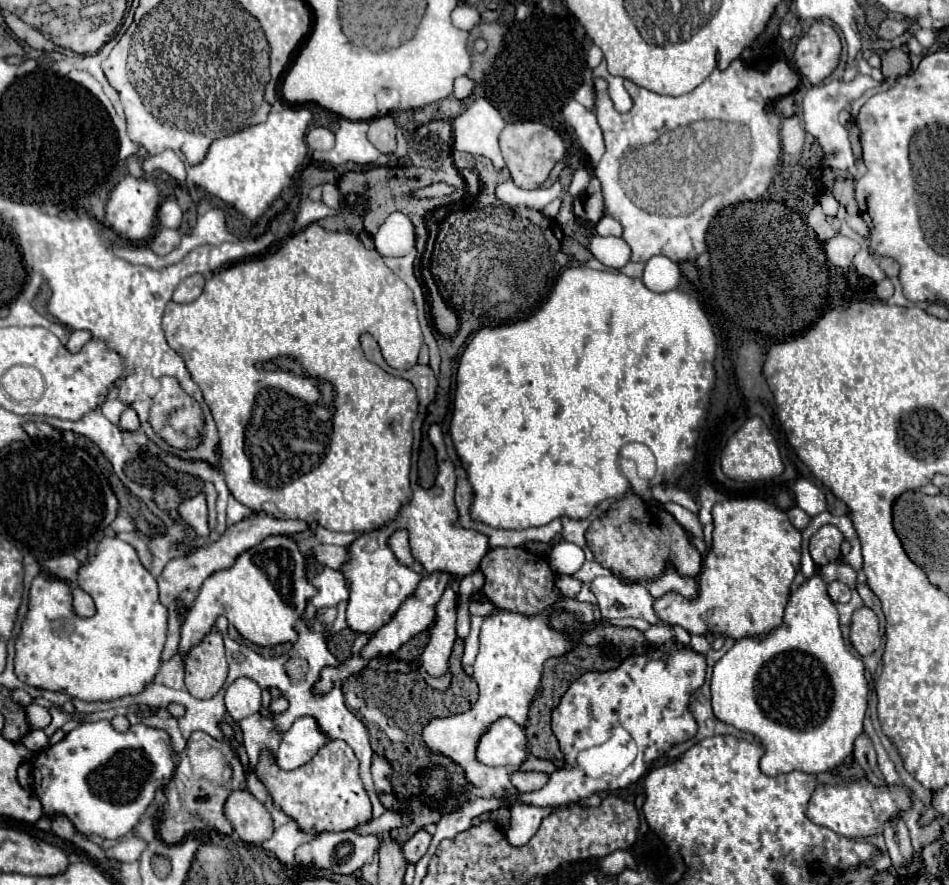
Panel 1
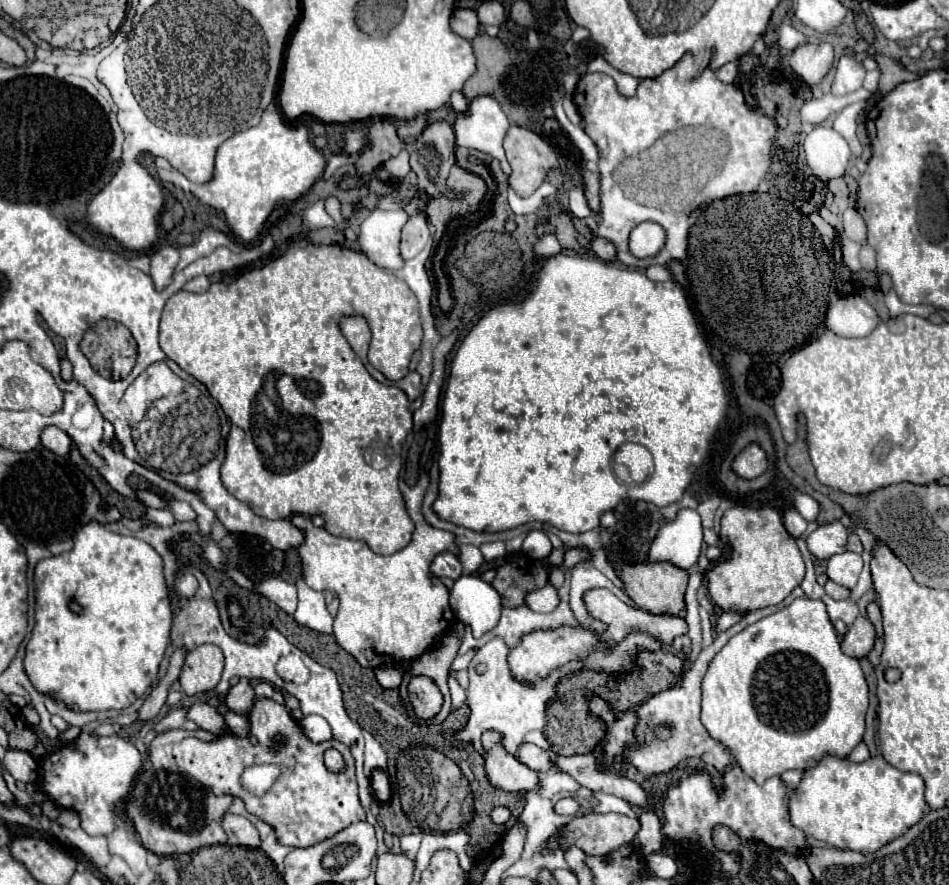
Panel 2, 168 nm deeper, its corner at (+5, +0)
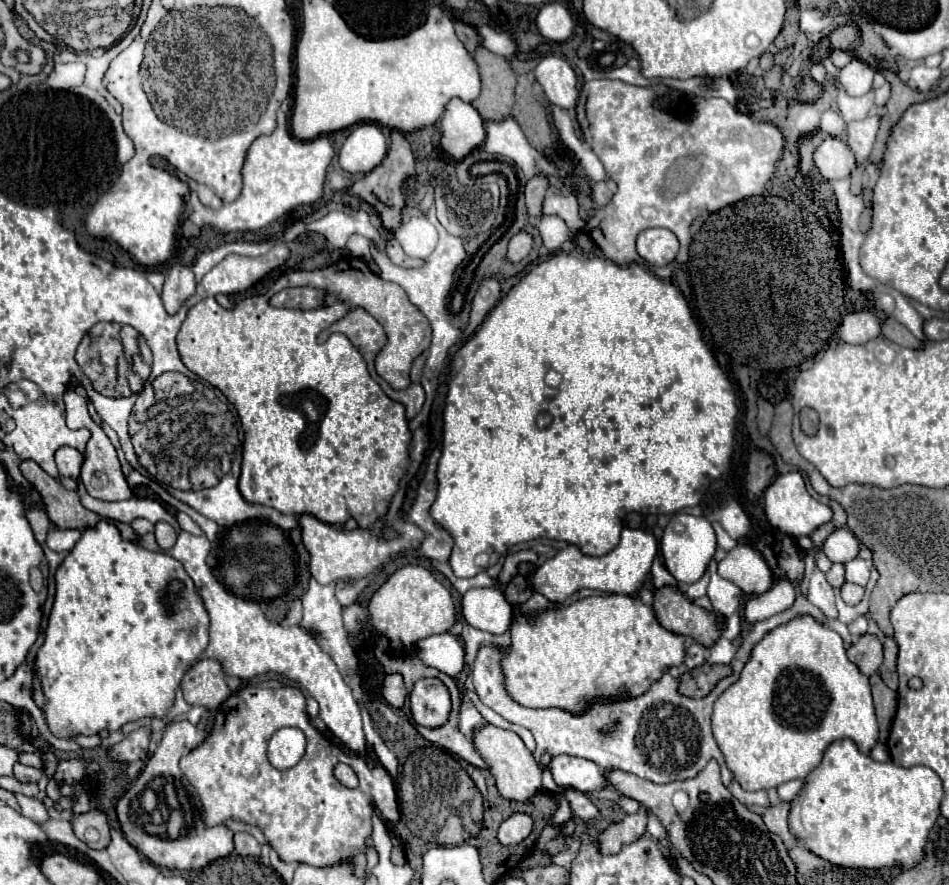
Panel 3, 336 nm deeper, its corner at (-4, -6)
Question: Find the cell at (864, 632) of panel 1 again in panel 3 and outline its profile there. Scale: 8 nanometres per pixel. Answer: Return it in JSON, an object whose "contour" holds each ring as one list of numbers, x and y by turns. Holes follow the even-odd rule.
{"contour":[[865,633,861,635,847,651,847,657,863,671,867,677,877,673,881,661,883,661,883,645,877,635]]}

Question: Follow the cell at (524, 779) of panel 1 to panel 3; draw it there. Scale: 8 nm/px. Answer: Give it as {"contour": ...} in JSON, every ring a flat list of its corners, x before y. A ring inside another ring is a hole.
{"contour":[[485,725,473,733,473,745,483,757,483,761,489,765,489,771,493,773,497,781,497,789,505,799,513,801,527,801,537,791,541,791,541,765,533,759,531,751,525,747,519,735,507,729,499,729,495,725]]}

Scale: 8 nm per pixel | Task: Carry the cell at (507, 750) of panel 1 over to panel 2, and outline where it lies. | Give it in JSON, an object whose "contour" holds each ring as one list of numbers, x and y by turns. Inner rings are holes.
{"contour":[[530,743,520,745,520,755,518,755,518,759,520,759,524,765,528,765,530,769,534,769,534,771,550,771,552,767,556,767,548,751,544,751,544,749,536,747,536,745,530,745]]}

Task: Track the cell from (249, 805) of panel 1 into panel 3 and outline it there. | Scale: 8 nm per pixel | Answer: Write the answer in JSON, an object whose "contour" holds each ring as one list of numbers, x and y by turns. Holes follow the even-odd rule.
{"contour":[[235,833,233,841,235,841,235,853,237,855,241,855,241,857,247,857,247,855,259,857,261,845,257,843,257,839,253,835,249,835,249,833]]}

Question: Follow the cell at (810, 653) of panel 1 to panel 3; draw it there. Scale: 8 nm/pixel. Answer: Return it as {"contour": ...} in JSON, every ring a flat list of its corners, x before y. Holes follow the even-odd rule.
{"contour":[[799,615,771,629,755,643,739,679,713,705,713,737,725,755,729,771,747,791,771,789,791,779,805,779,821,763,825,749,837,739,855,741,857,749,867,755,875,745,875,727,869,677,847,659,843,639,811,615]]}

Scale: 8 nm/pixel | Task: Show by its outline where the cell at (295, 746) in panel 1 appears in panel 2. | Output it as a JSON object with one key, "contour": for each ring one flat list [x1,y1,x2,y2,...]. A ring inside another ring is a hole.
{"contour":[[306,715,300,721,300,727,304,727,308,739,314,741,314,743,322,743,322,741,332,739,332,729,326,723,326,719,320,717,320,715]]}

